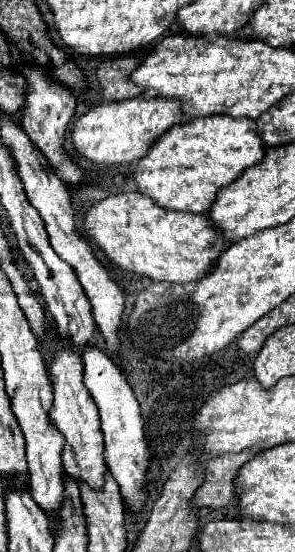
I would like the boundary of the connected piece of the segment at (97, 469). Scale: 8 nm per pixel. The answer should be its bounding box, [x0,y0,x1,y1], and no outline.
[49,338,109,490]

